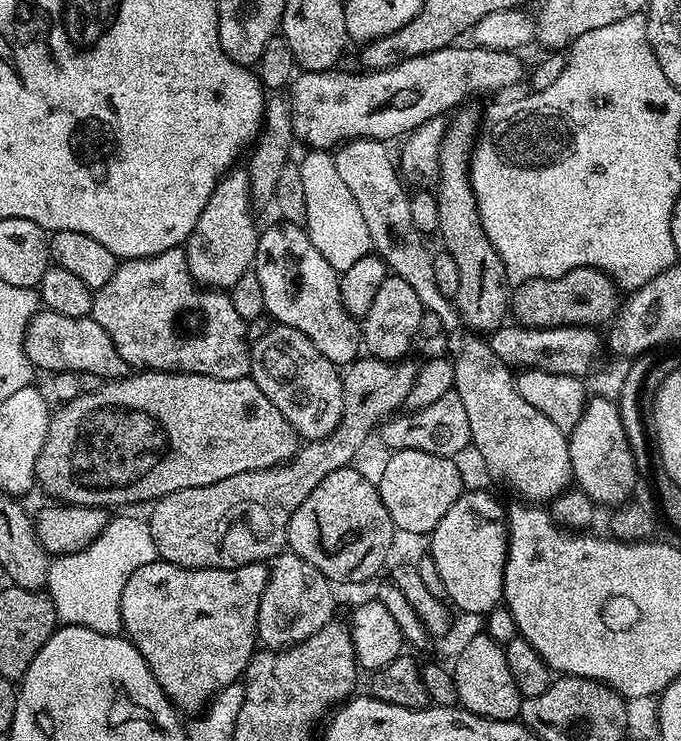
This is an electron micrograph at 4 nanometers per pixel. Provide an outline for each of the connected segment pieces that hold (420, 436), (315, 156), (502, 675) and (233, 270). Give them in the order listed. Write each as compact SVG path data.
M454 390L442 394L438 402L426 406L417 412L405 411L393 415L379 425L378 437L388 450L422 450L426 454L459 457L459 452L471 445L470 418L466 418L466 406L462 406L462 398Z
M312 150L307 154L309 156L305 160L299 161L302 187L306 189L306 231L314 246L318 246L318 254L322 254L322 258L326 258L326 262L330 262L330 266L341 273L354 266L358 258L369 255L372 239L354 195L350 194L350 190L338 176L333 161L320 150Z
M488 635L476 636L460 652L452 674L458 686L459 707L491 720L516 720L520 715L522 699L518 686L514 686L514 674L506 664L504 645L491 640Z
M233 167L218 182L214 194L210 194L210 202L206 202L186 241L188 269L197 284L213 290L230 290L255 265L261 229L256 228L252 212L250 178L243 167Z

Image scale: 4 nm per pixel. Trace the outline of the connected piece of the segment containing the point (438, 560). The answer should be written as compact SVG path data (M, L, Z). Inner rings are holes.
M461 491L454 506L446 510L446 518L442 518L442 522L438 522L436 529L430 533L431 540L430 555L434 558L434 566L438 566L442 586L446 586L446 594L453 609L461 608L472 616L483 617L501 607L504 598L504 567L508 557L508 517L503 503L500 505L488 492Z

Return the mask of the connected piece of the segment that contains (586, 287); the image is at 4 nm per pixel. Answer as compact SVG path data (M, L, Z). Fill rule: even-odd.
M575 268L549 280L527 280L515 289L510 308L526 328L590 328L615 317L622 303L619 294L616 281L599 268Z

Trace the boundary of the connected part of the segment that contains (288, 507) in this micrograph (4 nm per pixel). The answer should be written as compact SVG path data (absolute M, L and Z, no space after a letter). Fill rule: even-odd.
M371 354L357 358L343 369L344 413L339 426L326 438L305 443L288 463L276 468L234 474L230 478L222 478L222 482L178 490L155 501L151 505L152 517L148 516L146 521L153 534L159 559L183 568L237 568L268 562L277 557L288 548L288 527L294 510L298 510L298 506L302 506L302 502L310 498L310 490L314 490L314 486L318 486L318 482L322 482L326 474L334 474L334 470L347 468L355 461L352 459L363 450L368 435L377 431L381 421L404 408L406 394L410 394L410 390L416 385L417 371L417 361L412 361L412 358L379 360Z

